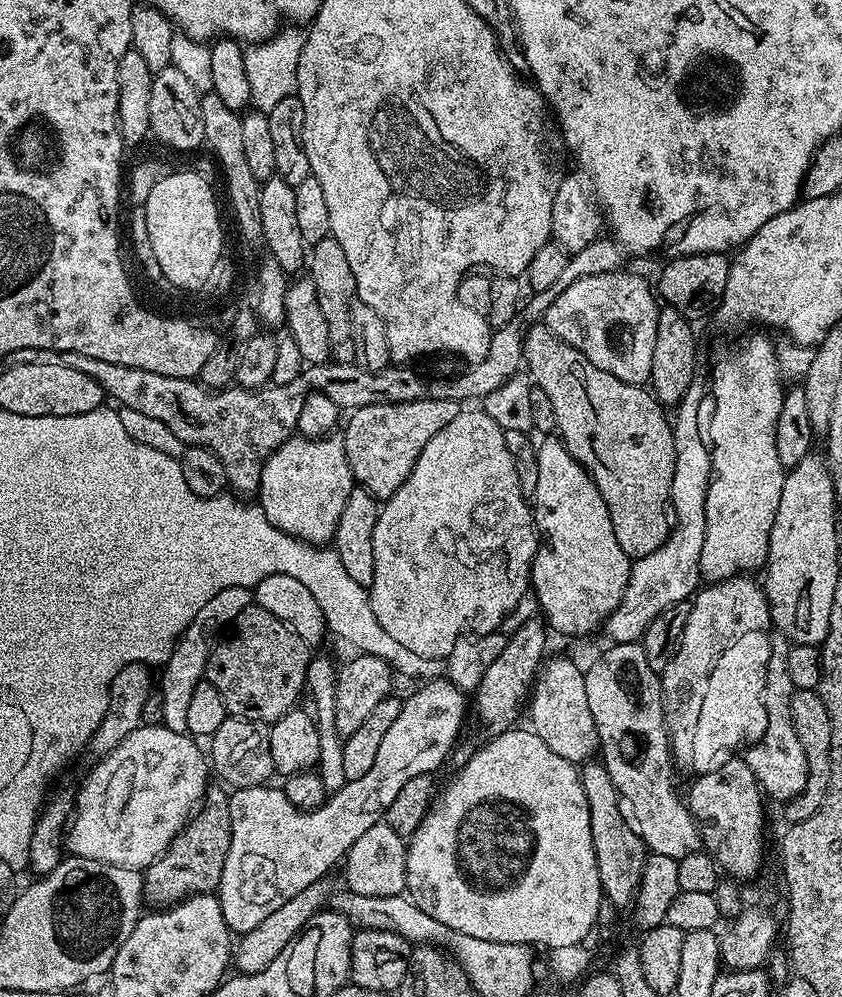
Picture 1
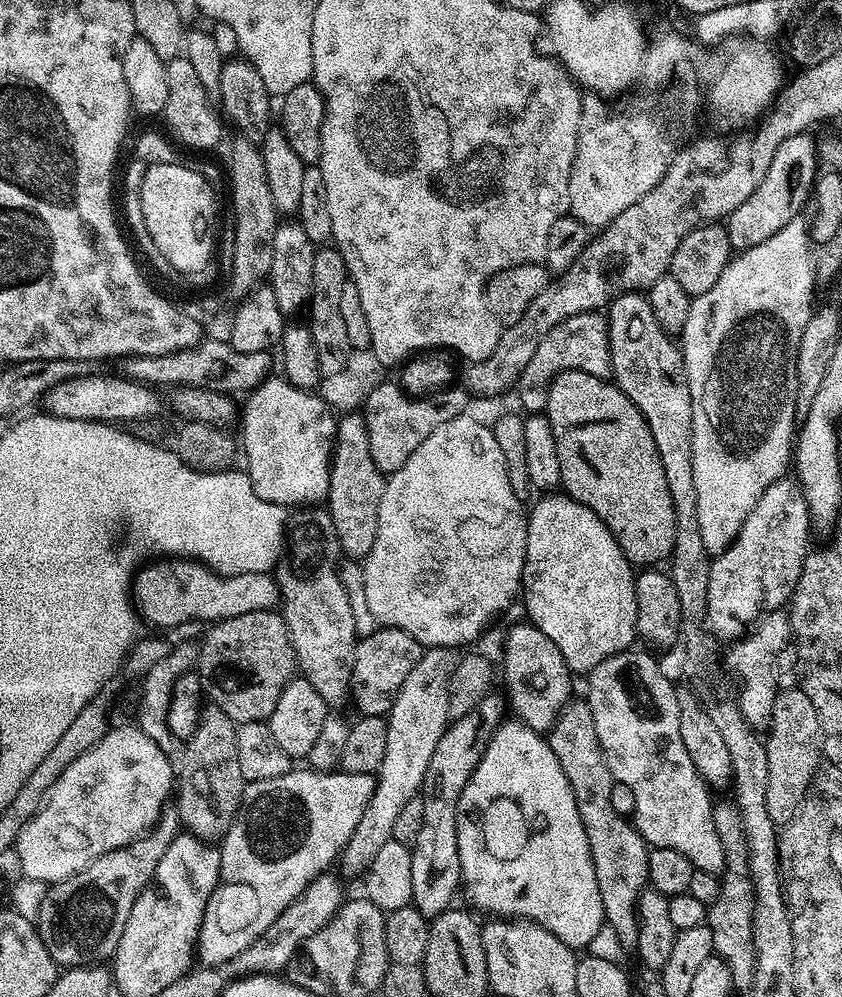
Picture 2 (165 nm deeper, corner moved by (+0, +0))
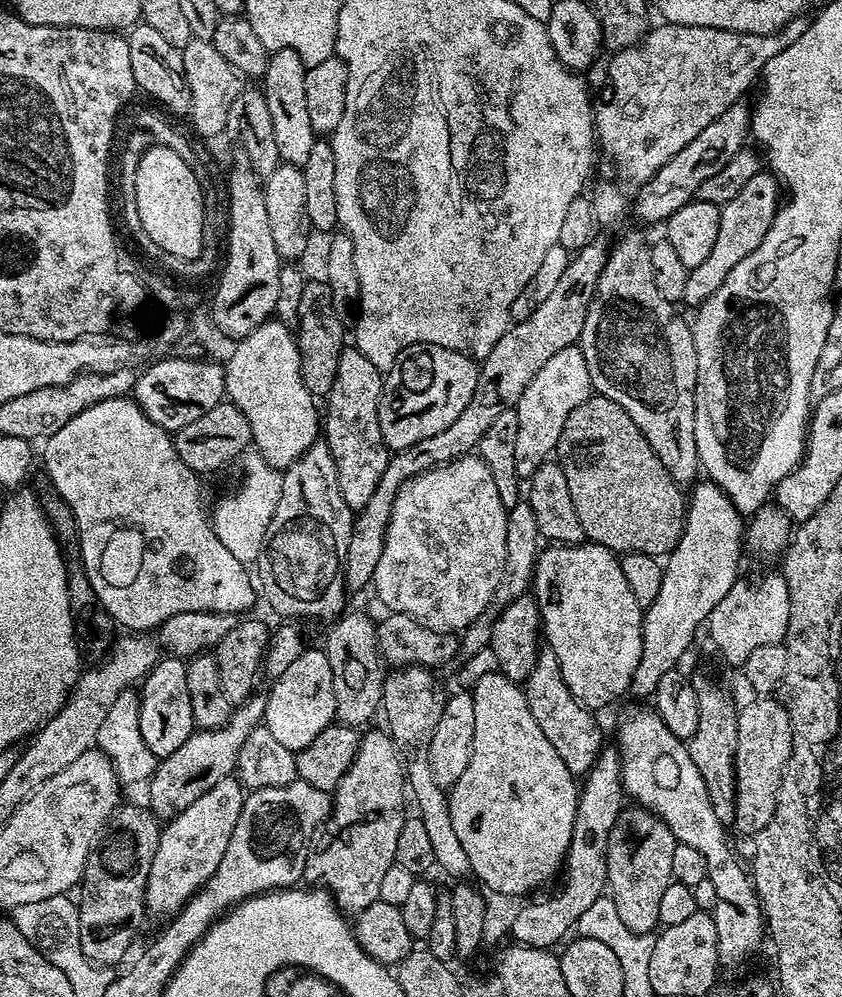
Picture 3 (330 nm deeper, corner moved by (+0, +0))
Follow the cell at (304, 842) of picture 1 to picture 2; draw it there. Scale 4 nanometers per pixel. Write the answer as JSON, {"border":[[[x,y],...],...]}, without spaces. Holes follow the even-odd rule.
{"border":[[[293,770],[278,778],[254,780],[245,787],[236,816],[223,836],[220,850],[220,880],[204,907],[200,933],[194,941],[194,956],[201,965],[224,964],[234,954],[242,954],[308,888],[308,883],[325,873],[341,855],[362,818],[362,810],[376,789],[373,774],[350,774],[343,770],[317,772]]]}

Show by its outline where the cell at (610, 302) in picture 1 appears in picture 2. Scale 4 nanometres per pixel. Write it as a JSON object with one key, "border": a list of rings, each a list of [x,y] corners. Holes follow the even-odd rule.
{"border":[[[599,311],[583,312],[568,316],[542,342],[538,342],[538,350],[534,350],[534,358],[526,370],[522,370],[518,381],[520,388],[519,407],[528,414],[540,414],[548,407],[548,387],[559,372],[582,370],[591,376],[607,377],[612,370],[610,346],[608,345],[608,322]]]}

